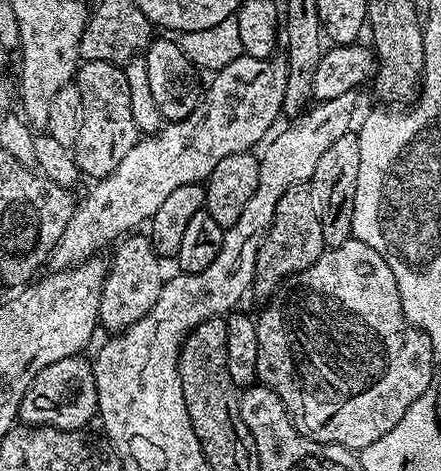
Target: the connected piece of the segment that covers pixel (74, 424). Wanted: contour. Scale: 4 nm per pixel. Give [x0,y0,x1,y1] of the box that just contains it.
[18,356,99,430]

